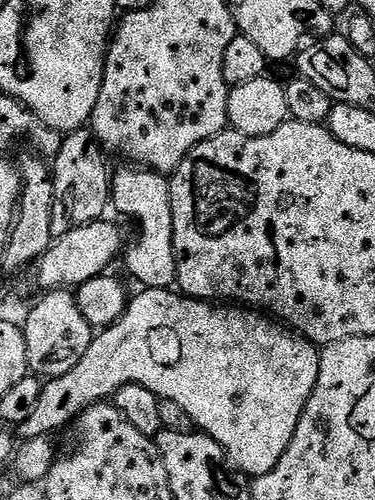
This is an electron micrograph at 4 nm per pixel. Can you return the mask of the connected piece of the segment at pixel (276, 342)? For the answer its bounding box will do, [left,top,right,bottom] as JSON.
[16,288,320,478]

